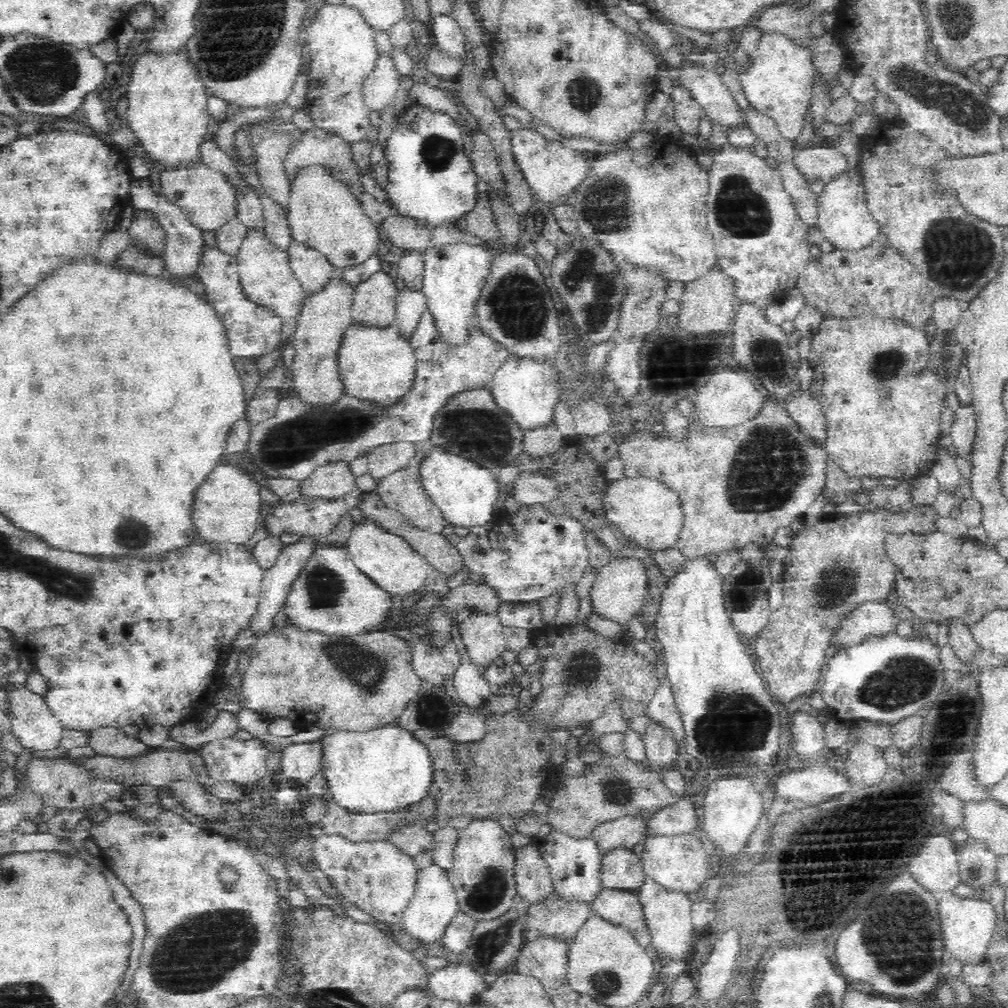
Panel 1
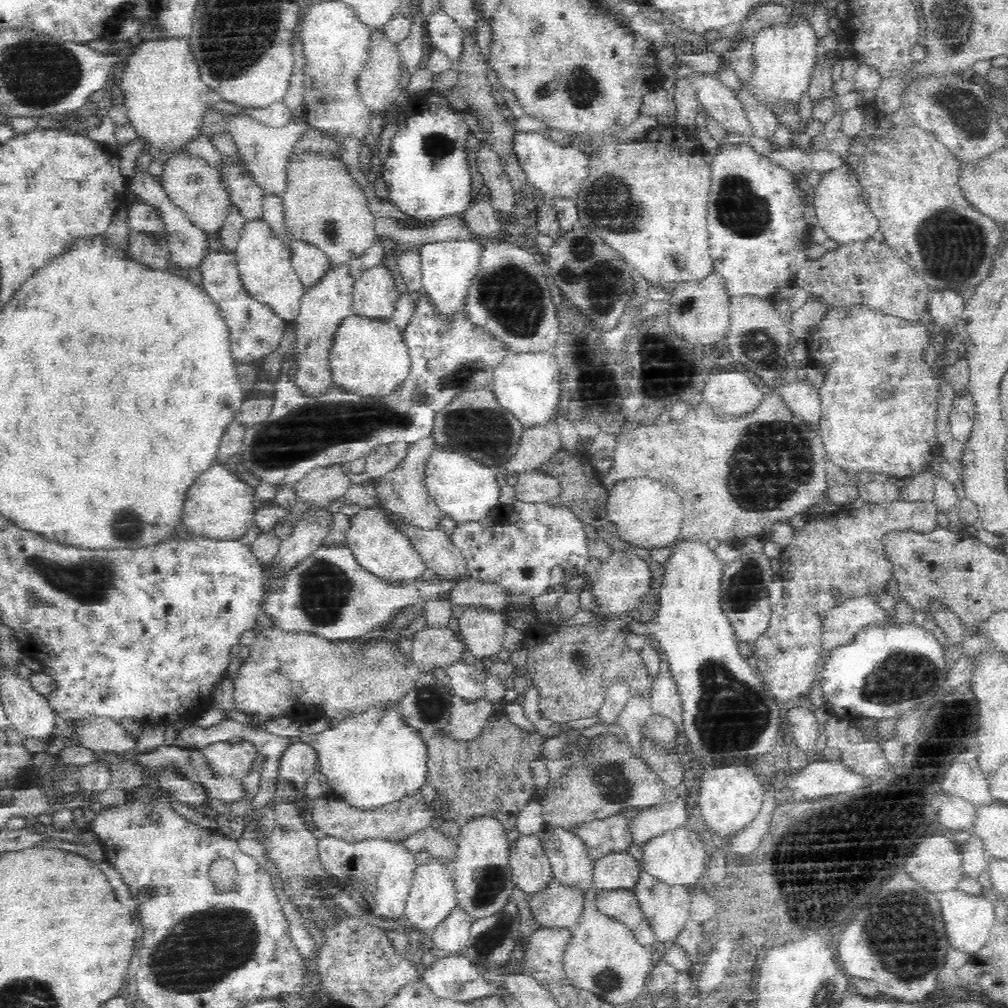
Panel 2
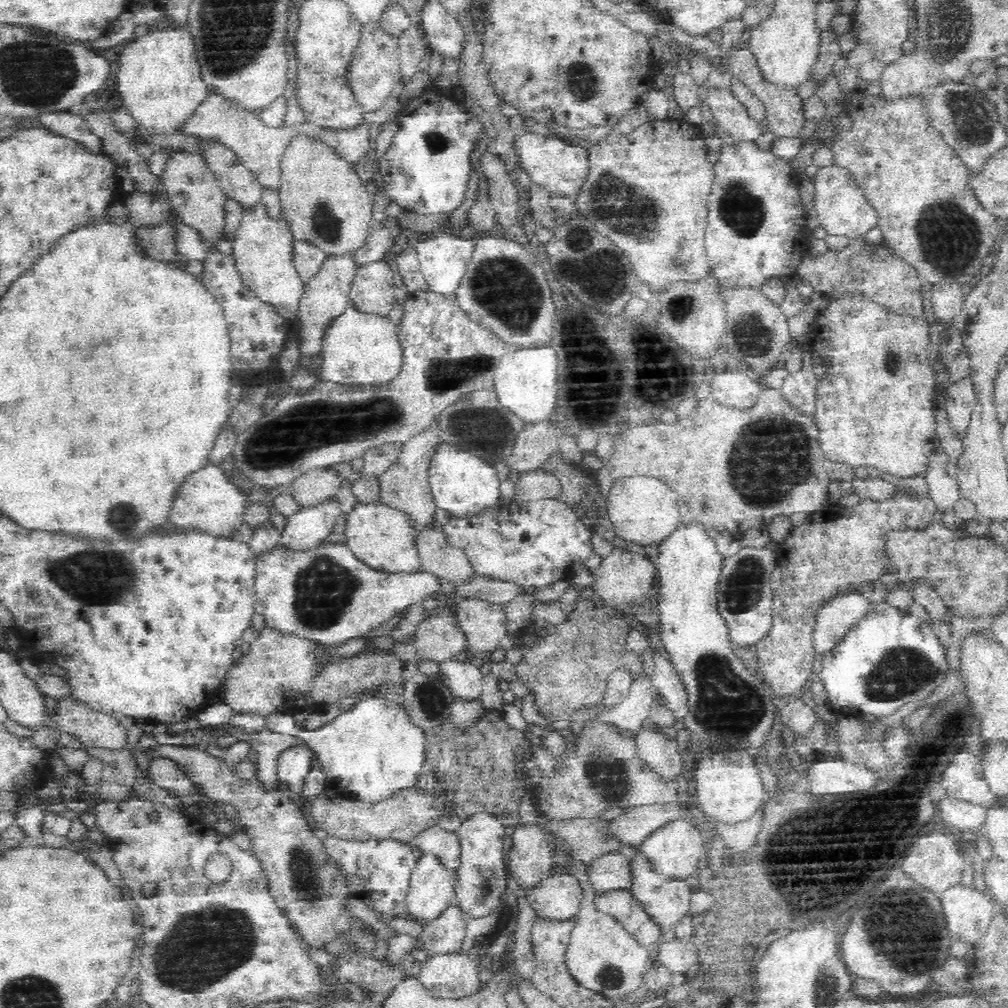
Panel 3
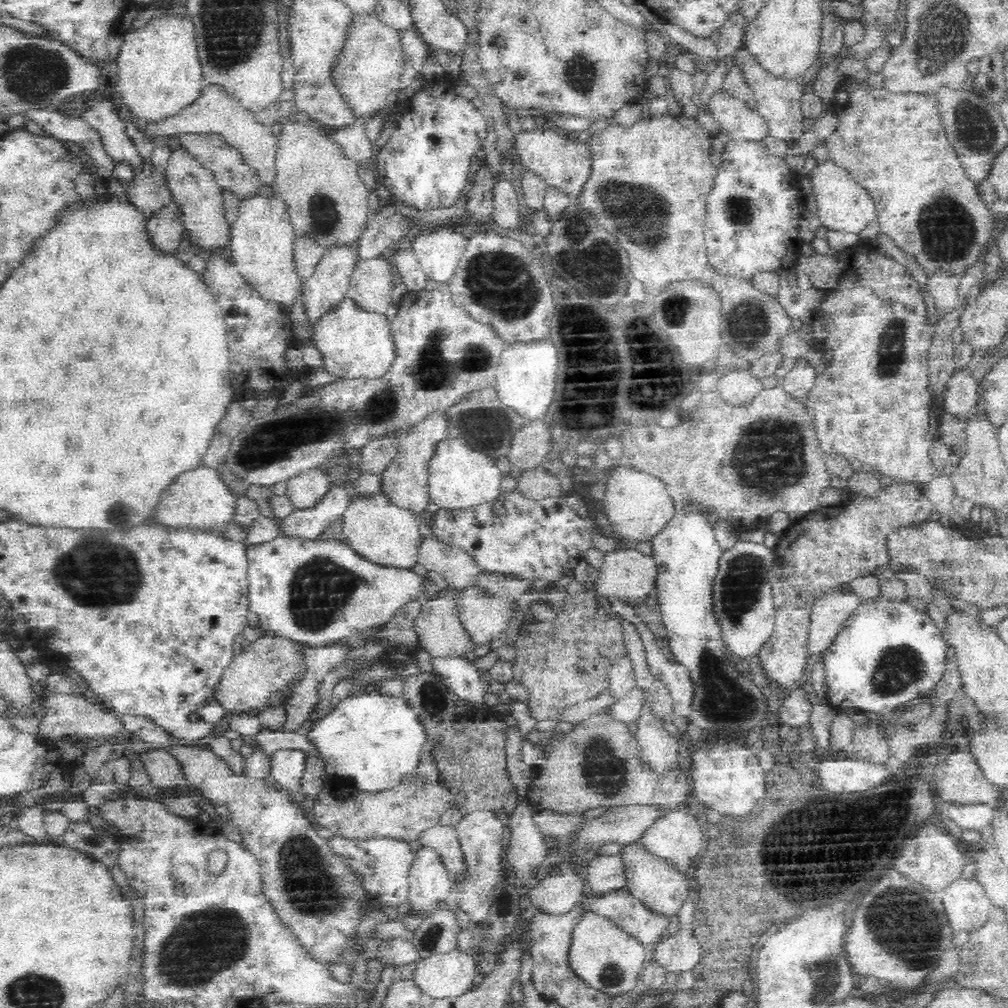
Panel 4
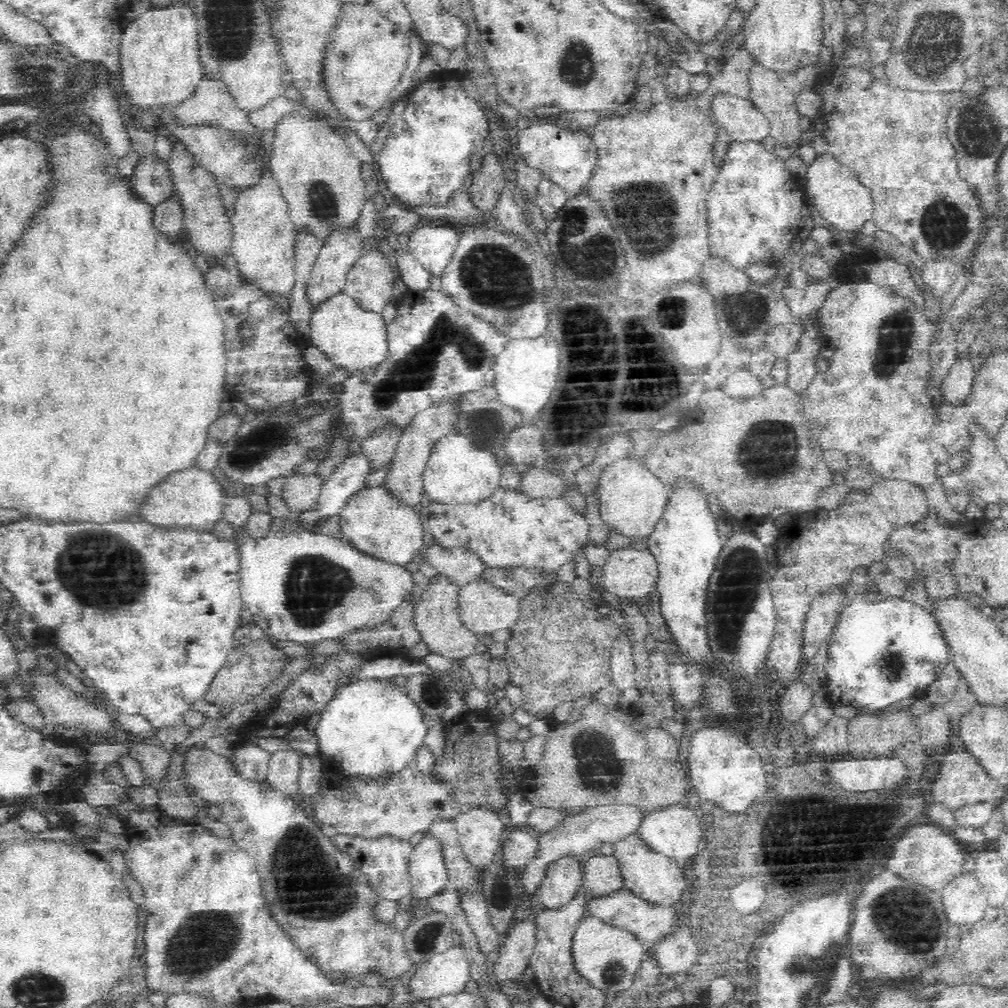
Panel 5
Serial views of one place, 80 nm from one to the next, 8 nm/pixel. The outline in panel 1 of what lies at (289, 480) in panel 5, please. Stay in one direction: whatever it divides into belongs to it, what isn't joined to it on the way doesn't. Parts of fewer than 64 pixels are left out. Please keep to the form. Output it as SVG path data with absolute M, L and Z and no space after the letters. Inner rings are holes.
M344 461L320 466L298 483L302 497L326 501L341 498L357 488L356 476L351 473L349 463Z

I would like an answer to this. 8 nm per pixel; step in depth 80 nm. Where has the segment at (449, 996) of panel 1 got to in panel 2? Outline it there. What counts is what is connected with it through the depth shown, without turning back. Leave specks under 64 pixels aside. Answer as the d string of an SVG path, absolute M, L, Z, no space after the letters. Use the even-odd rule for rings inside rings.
M461 954L438 957L422 974L422 982L437 998L471 1001L501 991L497 983L481 976L481 970Z

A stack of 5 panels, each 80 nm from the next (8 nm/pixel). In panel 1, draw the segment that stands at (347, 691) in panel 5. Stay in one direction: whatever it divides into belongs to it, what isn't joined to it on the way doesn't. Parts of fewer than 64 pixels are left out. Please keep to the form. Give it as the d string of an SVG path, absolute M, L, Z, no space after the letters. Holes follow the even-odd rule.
M397 721L371 729L330 730L318 741L321 744L322 771L329 786L328 797L342 807L357 813L390 812L412 808L428 796L433 777L431 751L414 736L414 731L402 727Z

